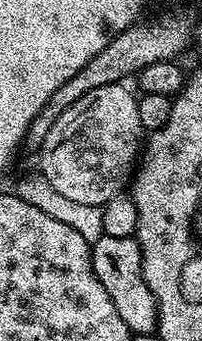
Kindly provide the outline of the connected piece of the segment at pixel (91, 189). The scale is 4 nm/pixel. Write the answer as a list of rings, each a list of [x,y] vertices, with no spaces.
[[[124,83],[99,86],[99,90],[83,94],[83,98],[79,98],[79,102],[75,102],[75,106],[68,108],[55,126],[51,126],[47,138],[41,143],[40,175],[45,176],[47,182],[63,194],[63,198],[71,198],[71,202],[102,205],[126,187],[143,148],[143,129],[139,122],[138,97],[132,96],[125,87]]]

